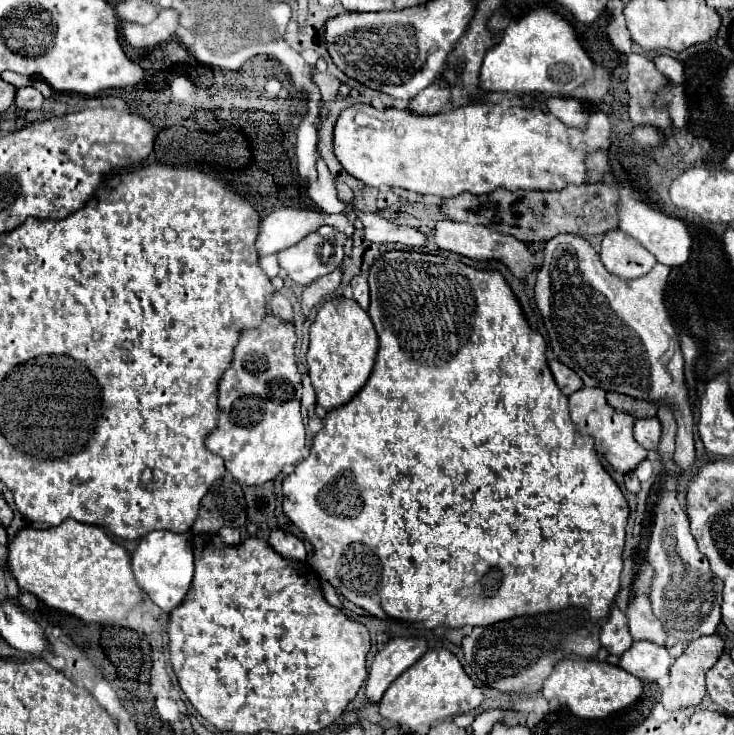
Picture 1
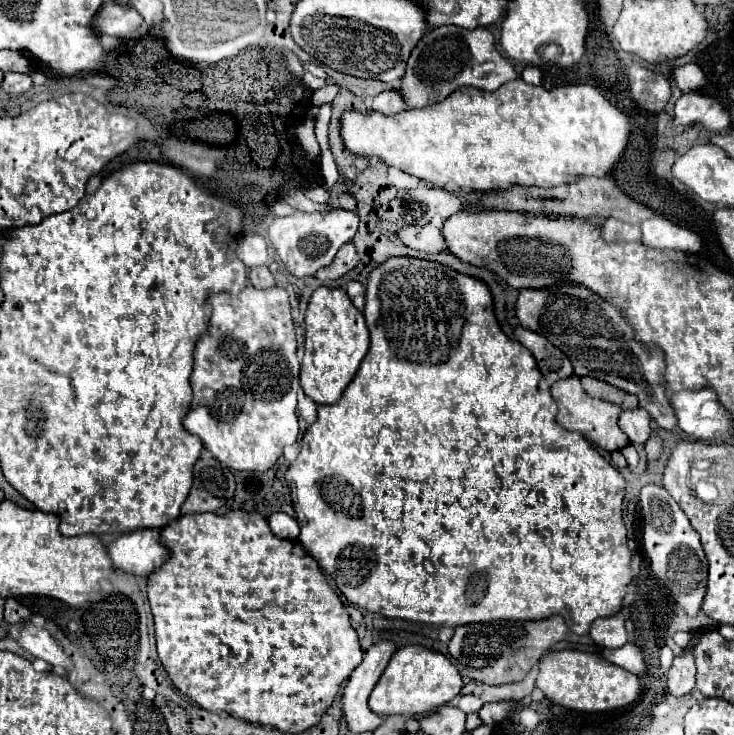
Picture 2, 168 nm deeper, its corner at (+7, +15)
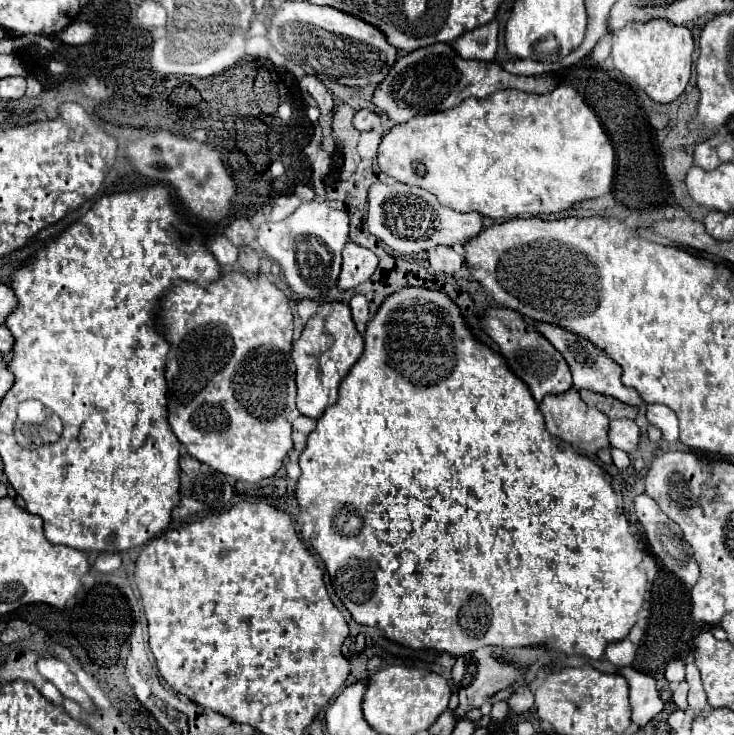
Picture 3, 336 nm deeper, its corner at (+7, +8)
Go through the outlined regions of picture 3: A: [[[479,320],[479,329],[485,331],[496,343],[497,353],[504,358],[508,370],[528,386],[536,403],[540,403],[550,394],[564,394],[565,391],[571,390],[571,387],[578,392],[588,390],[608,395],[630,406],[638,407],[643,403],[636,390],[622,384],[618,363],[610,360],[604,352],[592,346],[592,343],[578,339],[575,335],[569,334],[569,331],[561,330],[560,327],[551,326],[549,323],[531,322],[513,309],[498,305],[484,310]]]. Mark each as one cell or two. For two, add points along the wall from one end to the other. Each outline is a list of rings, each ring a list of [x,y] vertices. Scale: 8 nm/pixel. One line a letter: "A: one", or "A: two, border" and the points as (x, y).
A: two, border (535, 323), (534, 325), (537, 330), (563, 356), (572, 376), (573, 386)

